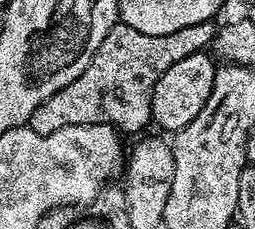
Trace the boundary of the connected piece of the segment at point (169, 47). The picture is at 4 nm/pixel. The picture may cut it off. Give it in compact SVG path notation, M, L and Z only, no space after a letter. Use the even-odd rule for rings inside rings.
M210 20L197 22L193 26L185 26L185 30L173 30L173 34L141 34L141 30L133 30L133 26L128 24L122 22L115 24L113 30L109 30L109 34L105 34L105 42L101 42L101 46L97 46L97 54L93 54L89 66L85 66L85 70L81 74L77 74L77 78L73 78L73 82L69 82L69 86L57 90L57 94L45 98L45 102L41 102L41 106L37 106L37 110L33 110L29 126L42 136L45 134L57 134L57 130L65 130L65 126L89 126L90 124L112 124L113 127L122 130L124 133L141 131L146 124L150 125L152 123L151 103L153 102L153 86L157 86L161 74L165 74L165 70L169 70L169 66L174 66L176 62L181 62L181 58L189 58L189 54L197 54L210 49L215 43L216 31L216 25Z

